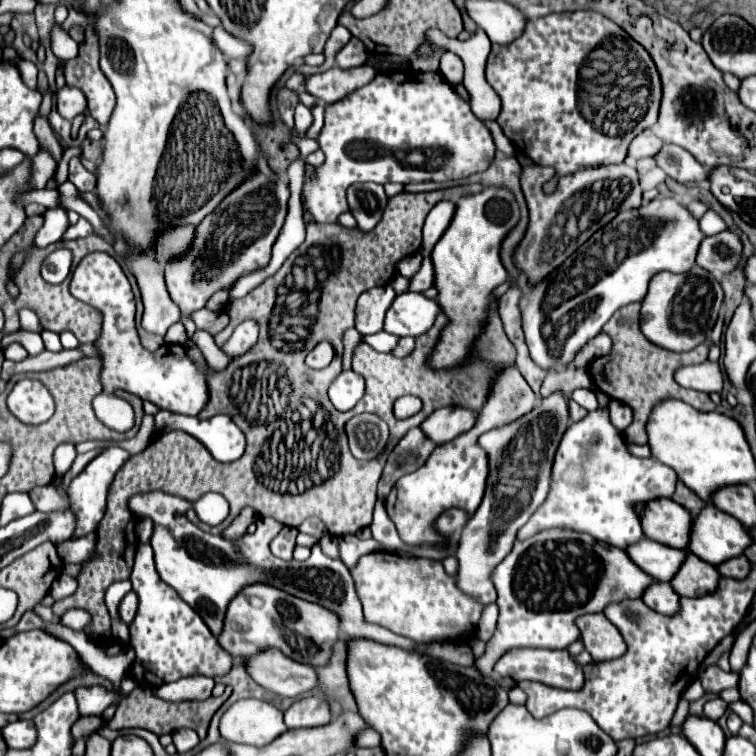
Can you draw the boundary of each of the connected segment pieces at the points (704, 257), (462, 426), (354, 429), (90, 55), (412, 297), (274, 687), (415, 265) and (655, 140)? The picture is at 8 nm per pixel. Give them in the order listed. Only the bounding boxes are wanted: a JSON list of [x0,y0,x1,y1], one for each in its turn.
[[696,230,742,274],[420,406,480,444],[346,414,388,460],[66,26,116,128],[384,292,442,338],[246,652,320,698],[396,254,422,278],[628,132,662,160]]

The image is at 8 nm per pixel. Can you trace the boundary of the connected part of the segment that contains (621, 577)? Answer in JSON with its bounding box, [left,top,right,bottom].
[474,528,656,674]

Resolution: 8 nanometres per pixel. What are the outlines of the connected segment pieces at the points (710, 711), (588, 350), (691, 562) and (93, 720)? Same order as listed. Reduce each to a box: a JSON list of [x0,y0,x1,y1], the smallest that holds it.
[[704,696,728,720],[574,332,612,366],[672,554,720,598],[72,716,102,740]]

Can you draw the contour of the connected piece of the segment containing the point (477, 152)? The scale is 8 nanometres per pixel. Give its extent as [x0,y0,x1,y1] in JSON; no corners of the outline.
[304,72,494,222]

